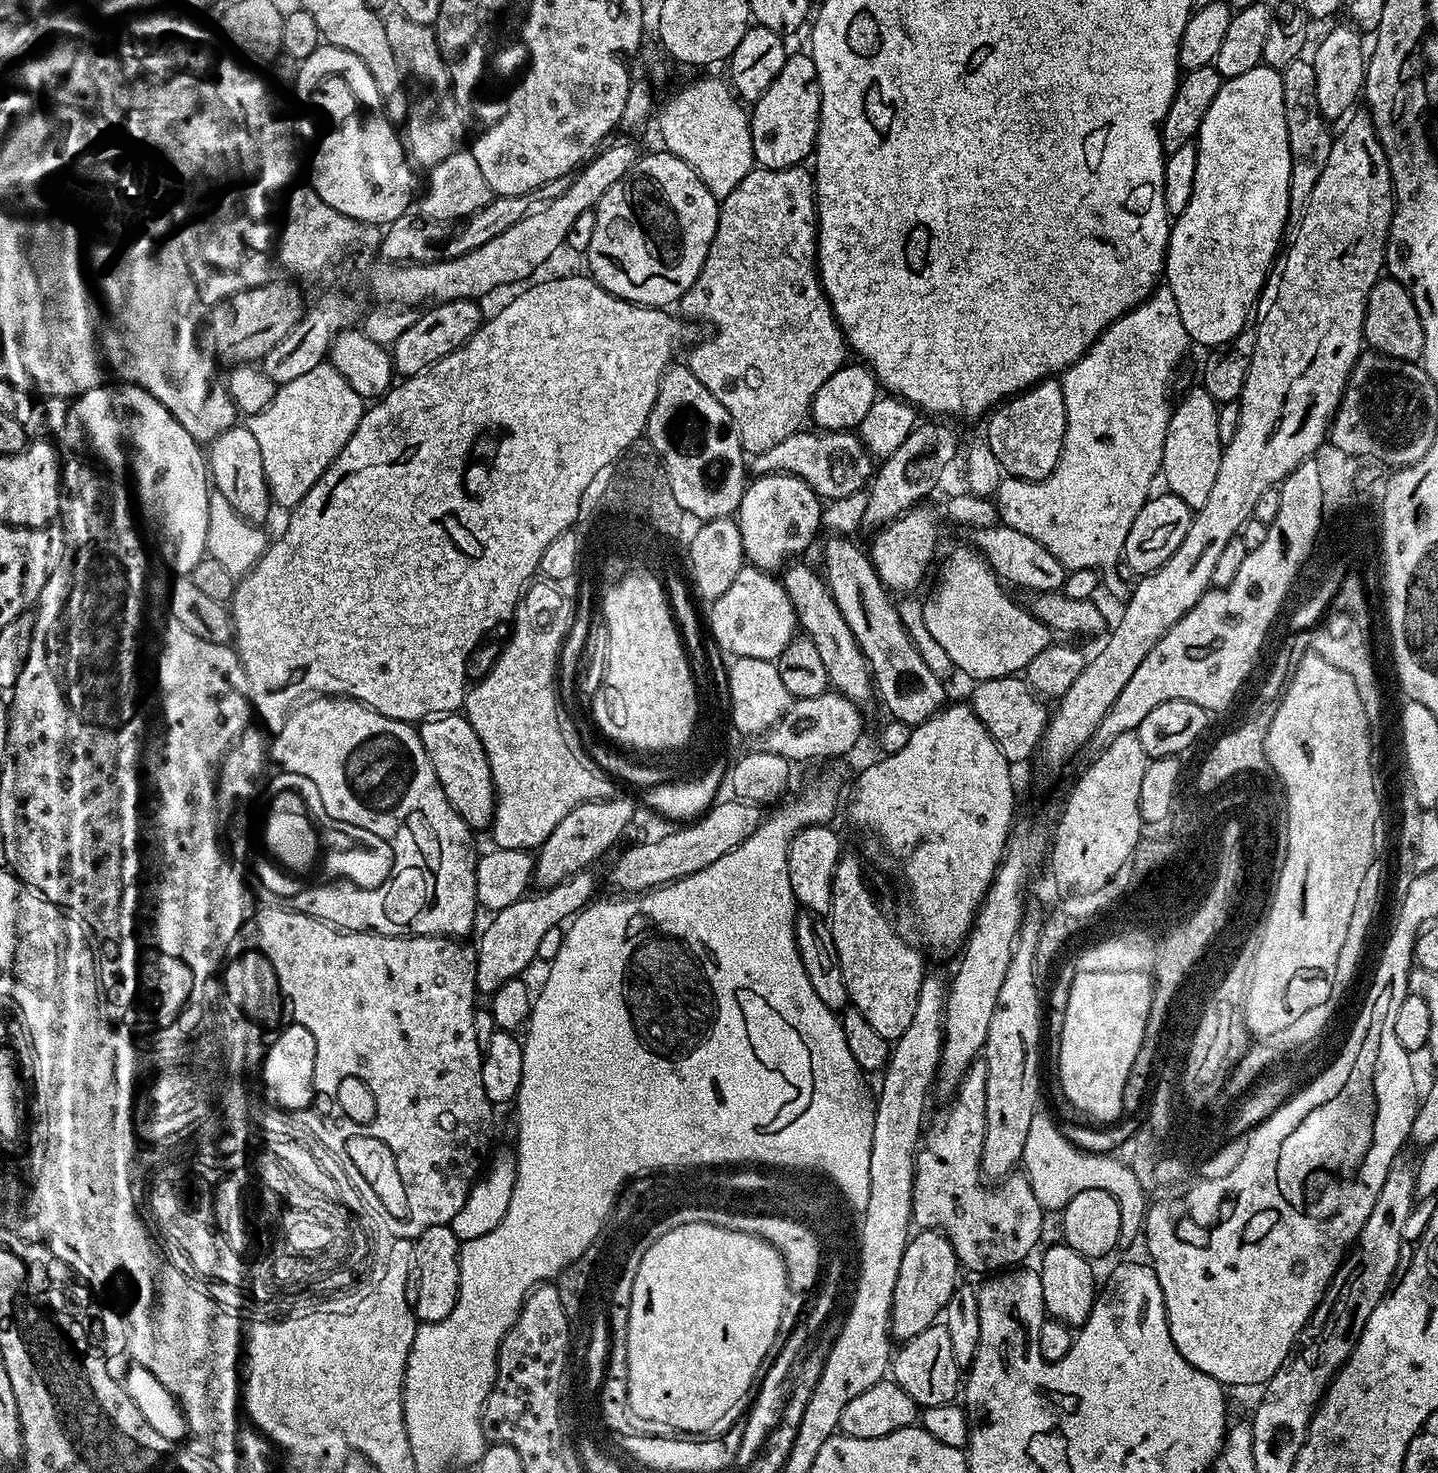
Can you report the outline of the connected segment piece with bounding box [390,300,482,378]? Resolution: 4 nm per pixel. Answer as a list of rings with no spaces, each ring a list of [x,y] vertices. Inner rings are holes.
[[[453,300],[429,307],[425,316],[417,315],[412,324],[390,345],[395,375],[400,378],[417,376],[427,368],[433,368],[446,354],[458,350],[480,328],[479,303],[476,300]]]

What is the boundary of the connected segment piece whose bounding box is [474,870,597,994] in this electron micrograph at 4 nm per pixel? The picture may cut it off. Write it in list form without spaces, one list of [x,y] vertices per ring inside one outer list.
[[[585,870],[574,874],[569,880],[555,884],[553,888],[537,891],[537,896],[525,894],[518,902],[514,902],[514,906],[506,906],[506,910],[495,913],[489,919],[492,921],[485,926],[484,933],[480,936],[480,945],[475,945],[474,948],[477,993],[496,993],[498,986],[502,986],[507,980],[525,975],[524,971],[536,960],[539,940],[550,930],[561,927],[569,918],[587,908],[597,895],[596,880],[591,874],[591,871]]]

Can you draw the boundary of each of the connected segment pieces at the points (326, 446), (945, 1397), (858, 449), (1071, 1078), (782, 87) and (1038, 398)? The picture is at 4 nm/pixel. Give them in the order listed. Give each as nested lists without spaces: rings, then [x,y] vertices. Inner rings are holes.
[[[325,362],[302,374],[302,378],[294,378],[294,382],[279,385],[276,398],[268,409],[259,412],[257,416],[247,417],[246,426],[250,434],[254,434],[258,450],[262,454],[262,466],[268,479],[270,495],[279,507],[281,504],[285,510],[291,510],[298,502],[302,502],[302,498],[306,498],[314,482],[322,478],[322,474],[332,465],[342,446],[346,446],[365,411],[366,400],[354,391],[330,363]]]
[[[943,1323],[932,1324],[922,1334],[903,1341],[890,1360],[890,1376],[921,1409],[951,1404],[962,1388],[962,1370],[954,1362],[950,1334]]]
[[[801,430],[790,434],[790,438],[782,438],[778,446],[770,446],[770,450],[759,453],[755,457],[755,471],[760,474],[785,472],[802,478],[813,488],[817,496],[828,502],[865,491],[866,485],[874,475],[874,460],[868,455],[868,450],[860,441],[859,435],[852,430],[811,431]]]
[[[1127,970],[1079,971],[1066,1002],[1065,1024],[1059,1040],[1060,1088],[1063,1098],[1073,1108],[1085,1112],[1092,1122],[1116,1122],[1124,1112],[1124,1091],[1130,1078],[1130,1066],[1146,1042],[1153,977],[1146,971]]]
[[[793,51],[782,66],[782,74],[774,78],[770,90],[762,94],[750,108],[748,125],[752,131],[752,159],[762,168],[795,168],[805,163],[804,159],[813,155],[820,121],[820,87],[818,86],[818,70],[814,70],[814,62],[807,51]]]
[[[1054,378],[1040,381],[997,405],[989,418],[986,443],[1005,475],[1016,480],[1036,481],[1046,479],[1056,469],[1066,432],[1065,394],[1061,381]]]

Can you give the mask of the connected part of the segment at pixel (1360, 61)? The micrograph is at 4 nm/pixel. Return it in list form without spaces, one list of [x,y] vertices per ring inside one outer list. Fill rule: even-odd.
[[[1345,22],[1337,28],[1330,29],[1321,38],[1316,53],[1311,53],[1310,59],[1314,66],[1316,97],[1320,114],[1329,122],[1335,122],[1339,116],[1347,117],[1357,107],[1355,106],[1356,99],[1359,101],[1364,91],[1366,44],[1364,48],[1360,39],[1362,39],[1361,33],[1351,23]]]

